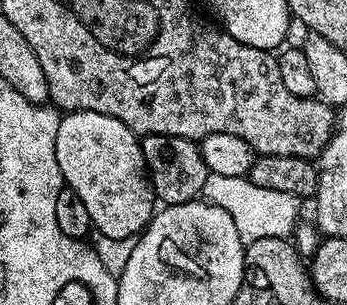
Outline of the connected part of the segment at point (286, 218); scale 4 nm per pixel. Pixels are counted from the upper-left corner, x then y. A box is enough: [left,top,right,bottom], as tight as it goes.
[204,173,302,245]

